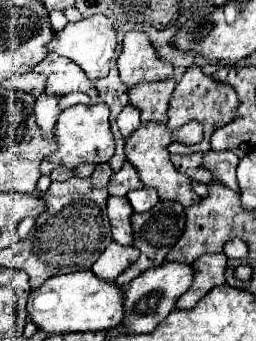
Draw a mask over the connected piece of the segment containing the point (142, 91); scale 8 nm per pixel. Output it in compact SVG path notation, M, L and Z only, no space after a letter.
M175 78L143 82L129 90L129 102L141 110L141 120L167 122L167 104L175 90Z

